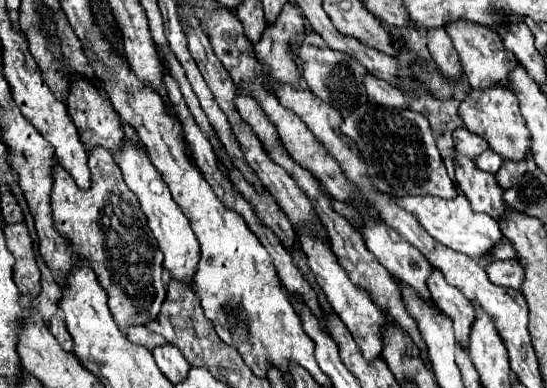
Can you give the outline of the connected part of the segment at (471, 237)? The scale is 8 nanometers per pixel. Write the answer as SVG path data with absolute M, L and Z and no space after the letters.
M457 195L455 199L441 199L441 197L403 197L397 199L399 205L403 205L403 209L415 213L415 217L419 217L421 225L425 227L425 231L437 239L439 243L461 251L465 255L469 255L473 261L477 261L481 267L489 267L495 259L491 255L493 247L503 239L503 233L497 225L497 221L487 215L487 213L475 213L471 209L471 203L467 201L465 195Z

